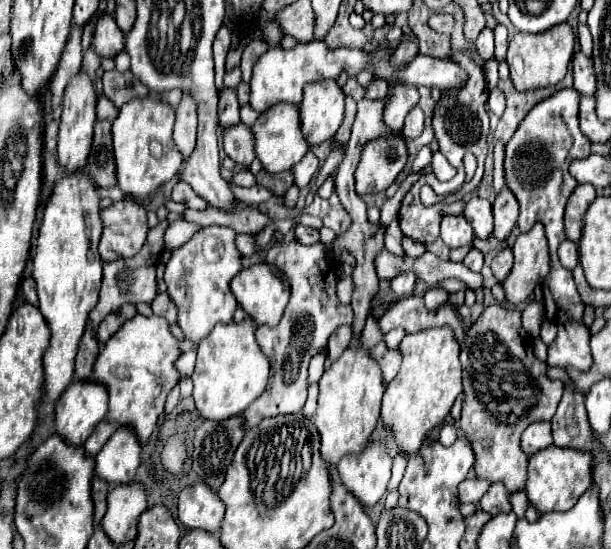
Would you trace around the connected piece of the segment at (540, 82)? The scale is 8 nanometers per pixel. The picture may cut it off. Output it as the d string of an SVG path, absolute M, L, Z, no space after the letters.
M568 23L564 25L554 25L548 29L548 33L516 33L510 39L508 47L508 67L510 67L510 79L514 81L514 87L518 91L532 91L540 87L550 87L556 85L564 79L572 53L574 53L576 37L574 31Z

